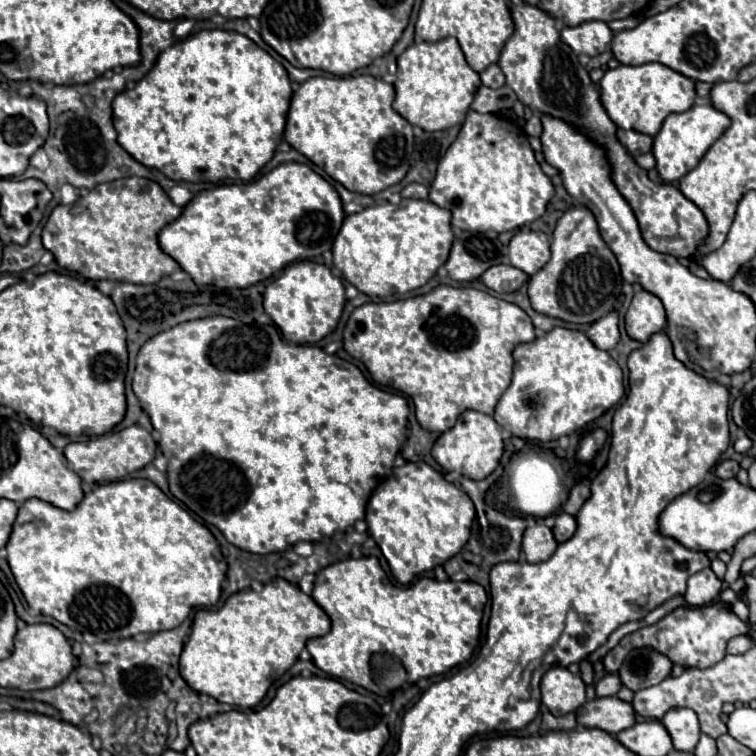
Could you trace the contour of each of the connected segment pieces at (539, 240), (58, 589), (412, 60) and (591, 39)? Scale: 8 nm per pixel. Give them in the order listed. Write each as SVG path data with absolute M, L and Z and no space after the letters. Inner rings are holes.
M519 231L509 243L509 261L527 275L537 273L549 261L549 239L543 231Z
M125 479L125 481L113 481L113 483L103 483L97 489L93 489L91 493L87 493L83 497L83 501L73 509L73 511L65 511L59 509L47 501L39 501L39 499L31 499L25 501L19 507L19 515L15 519L13 525L13 533L9 537L7 543L7 563L15 575L15 581L19 585L19 589L23 591L27 603L31 609L49 615L53 619L57 619L59 623L67 625L69 629L75 631L89 631L93 635L97 635L101 641L111 641L111 639L127 639L127 637L135 637L137 633L157 633L163 629L175 629L179 627L187 615L197 609L197 607L211 607L219 601L221 595L221 585L227 573L227 561L219 549L217 539L213 537L213 533L199 521L195 521L179 503L175 503L173 499L169 499L153 481L149 479Z
M447 37L435 43L413 43L397 59L397 97L393 101L393 109L411 125L417 125L425 131L449 129L465 121L469 105L479 87L479 73L467 65L455 37Z
M587 21L577 27L565 27L561 31L561 39L575 53L585 53L593 57L609 49L613 31L607 27L605 21Z

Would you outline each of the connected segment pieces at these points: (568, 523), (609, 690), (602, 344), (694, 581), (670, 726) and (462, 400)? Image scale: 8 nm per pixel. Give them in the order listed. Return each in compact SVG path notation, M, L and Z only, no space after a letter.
M559 513L555 517L555 527L553 527L553 533L555 533L555 539L559 543L567 541L577 529L577 523L575 523L575 517L569 515L569 513Z
M605 675L605 677L595 685L595 693L597 693L597 697L617 695L617 691L619 691L619 689L621 689L619 675Z
M609 311L605 317L601 317L599 321L595 321L589 329L587 329L587 337L593 341L593 345L597 345L603 351L611 351L621 335L619 335L619 327L617 327L617 313Z
M703 569L689 577L685 599L689 605L705 605L715 599L721 591L721 581L715 577L711 569Z
M671 709L663 717L663 725L671 733L675 749L683 749L683 751L695 749L701 729L699 729L699 719L693 709Z
M449 285L435 287L427 295L403 301L365 303L351 313L343 331L345 351L367 367L373 381L409 395L415 403L419 425L433 433L451 429L465 409L493 415L499 397L511 385L511 353L515 345L533 339L535 327L521 307L485 291L457 289Z

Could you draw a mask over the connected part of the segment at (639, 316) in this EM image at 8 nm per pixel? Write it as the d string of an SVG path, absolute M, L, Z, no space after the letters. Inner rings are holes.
M639 289L625 313L627 335L643 343L647 341L647 337L651 337L651 333L661 331L665 323L667 315L661 299L645 289Z

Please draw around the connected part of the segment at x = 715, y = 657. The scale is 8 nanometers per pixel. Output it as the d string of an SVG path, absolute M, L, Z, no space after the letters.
M721 605L713 607L701 607L701 609L687 609L679 607L659 619L655 625L641 627L635 633L625 635L603 659L603 665L607 673L617 673L619 665L623 663L623 657L637 647L651 647L659 649L659 653L667 655L675 665L687 665L687 667L707 667L715 665L715 661L721 661L725 657L725 645L729 639L745 635L745 623L731 611L723 609Z

